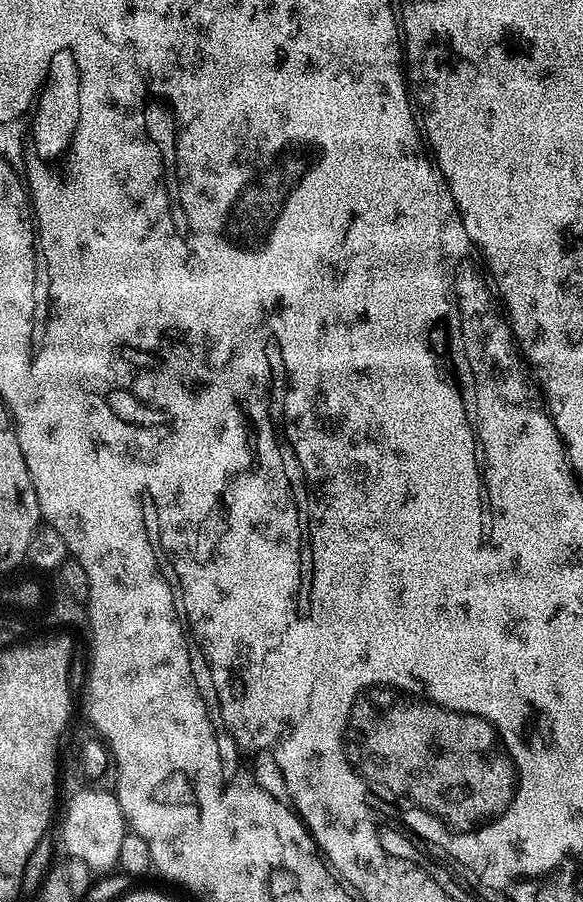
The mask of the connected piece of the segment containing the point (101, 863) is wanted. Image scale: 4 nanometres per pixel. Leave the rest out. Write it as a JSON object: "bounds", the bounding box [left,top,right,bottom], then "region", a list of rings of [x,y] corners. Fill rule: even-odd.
{"bounds":[64,786,126,874],"region":[[[88,786],[81,792],[76,792],[68,800],[68,809],[64,812],[64,848],[67,855],[73,860],[86,862],[93,873],[104,874],[115,869],[118,865],[118,850],[122,847],[122,838],[126,831],[122,806],[118,806],[118,798],[115,791],[103,792],[94,786]]]}

